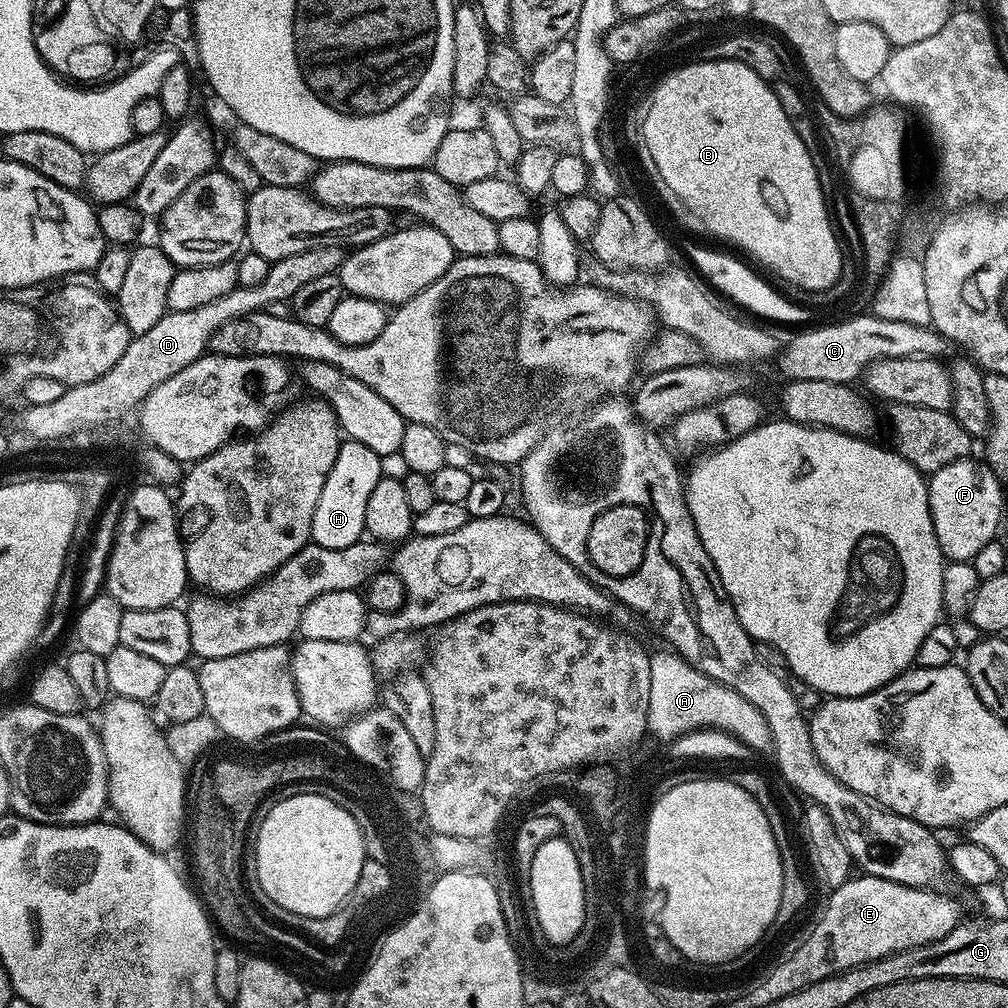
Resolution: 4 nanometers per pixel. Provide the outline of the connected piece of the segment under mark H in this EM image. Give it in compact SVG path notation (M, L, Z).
M348 438L341 443L338 458L334 458L330 474L326 474L326 486L322 486L318 506L314 506L311 543L330 550L342 550L351 544L361 543L365 535L366 502L370 502L370 494L382 478L380 459L378 453L362 442Z

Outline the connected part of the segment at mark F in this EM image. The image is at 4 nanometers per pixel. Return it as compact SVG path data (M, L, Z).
M969 458L950 462L950 466L942 466L942 470L931 473L928 480L934 534L942 554L949 561L972 561L974 554L978 554L986 542L997 539L999 533L996 531L1000 528L1000 515L1004 512L1005 489L998 477L988 469L987 463L977 460Z

